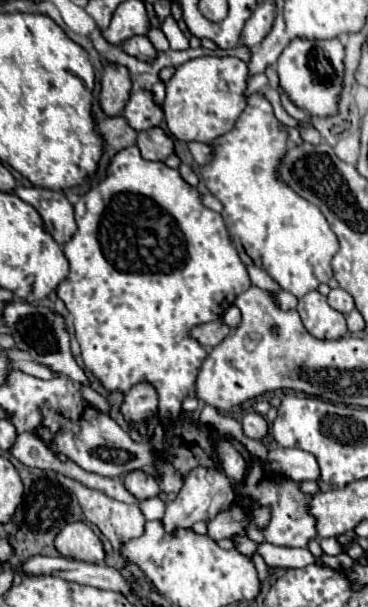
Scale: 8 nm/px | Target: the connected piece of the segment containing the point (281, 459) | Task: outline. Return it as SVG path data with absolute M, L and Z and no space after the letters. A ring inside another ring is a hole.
M275 448L268 452L270 469L289 480L319 480L319 466L313 454L299 448Z

